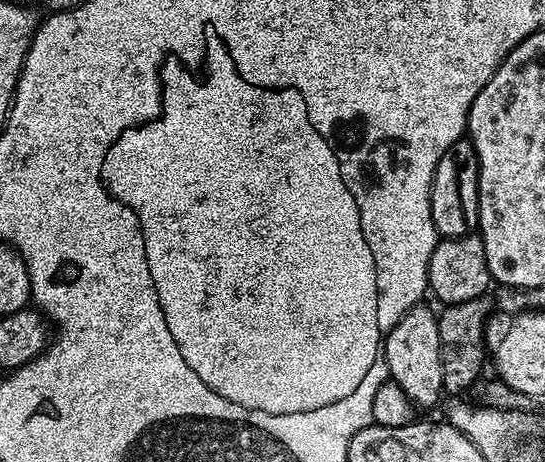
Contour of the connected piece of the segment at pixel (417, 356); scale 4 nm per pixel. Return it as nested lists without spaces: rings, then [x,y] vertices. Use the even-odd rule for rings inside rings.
[[[418,303],[405,312],[395,323],[395,327],[385,335],[385,365],[389,369],[389,377],[407,395],[407,399],[417,407],[429,409],[440,397],[443,397],[443,367],[440,365],[440,327],[438,325],[438,314]]]

